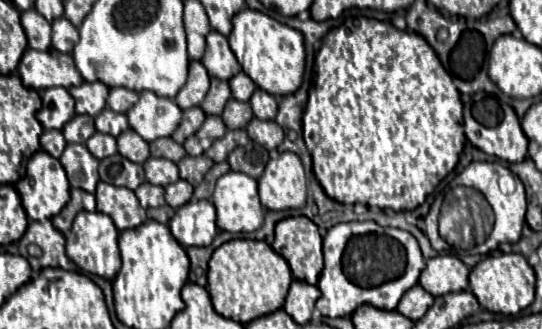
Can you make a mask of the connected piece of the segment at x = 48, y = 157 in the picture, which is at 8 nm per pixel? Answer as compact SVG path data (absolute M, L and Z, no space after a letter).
M38 150L26 166L26 176L16 184L16 190L20 192L22 198L22 206L28 214L30 220L44 220L44 218L54 218L56 214L60 214L60 210L66 206L68 198L70 198L70 184L66 178L66 172L60 164L58 158L54 158L52 154L48 154L46 150Z

